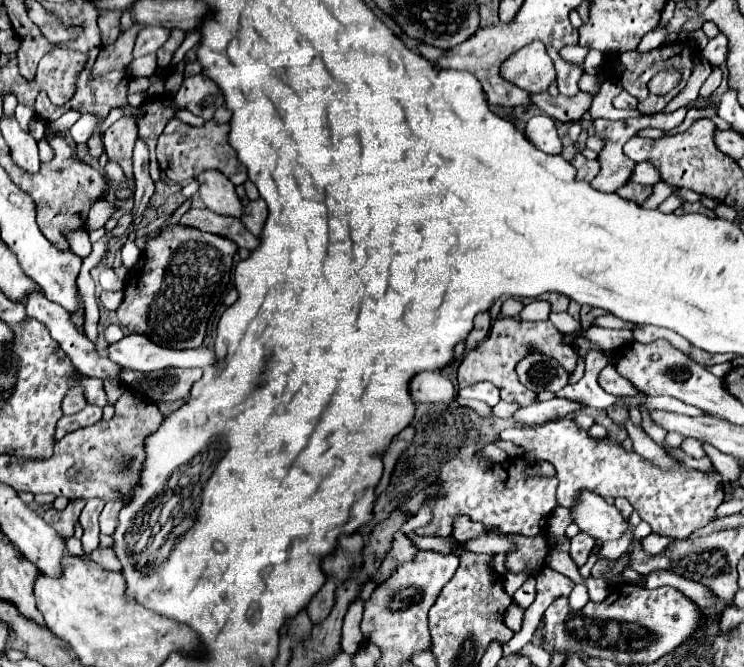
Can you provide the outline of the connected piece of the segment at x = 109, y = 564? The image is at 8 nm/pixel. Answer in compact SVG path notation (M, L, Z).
M98 547L91 553L91 560L97 562L97 564L101 564L107 570L121 572L121 564L119 564L119 560L117 560L117 556L115 556L112 548Z

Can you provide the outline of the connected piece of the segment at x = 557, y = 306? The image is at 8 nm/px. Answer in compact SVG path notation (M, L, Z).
M541 294L537 300L545 300L551 304L553 312L565 312L569 306L569 298L563 294Z

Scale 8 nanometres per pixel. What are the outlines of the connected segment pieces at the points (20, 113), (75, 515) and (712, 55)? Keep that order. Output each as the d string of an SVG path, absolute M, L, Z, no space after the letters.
M19 104L17 110L15 110L15 116L17 116L19 126L21 126L23 130L27 130L27 124L29 124L29 120L35 116L35 110L33 110L31 106L23 106L23 104Z
M71 500L65 510L57 512L57 510L51 508L51 510L45 512L43 518L45 518L45 522L49 522L61 536L71 538L71 536L73 536L75 522L79 520L79 514L81 514L83 506L85 506L85 500Z
M719 32L715 38L709 38L705 46L705 58L711 62L711 66L721 66L725 62L725 56L727 56L727 36Z

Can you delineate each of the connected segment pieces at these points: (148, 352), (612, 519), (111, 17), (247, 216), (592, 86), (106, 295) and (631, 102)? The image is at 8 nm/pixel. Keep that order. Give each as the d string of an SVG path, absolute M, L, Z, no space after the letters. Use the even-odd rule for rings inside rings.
M129 334L107 348L109 358L129 370L153 372L165 368L205 368L215 364L215 352L207 348L171 350L163 348L143 334Z
M583 492L571 514L575 524L597 540L617 540L629 530L629 522L621 512L593 492Z
M101 10L101 14L99 14L99 28L101 28L103 44L115 42L117 36L121 34L119 18L121 18L119 10Z
M259 198L259 200L251 200L251 202L245 204L241 222L247 226L247 230L249 230L251 234L259 236L261 230L263 230L265 220L267 220L267 204L263 202L263 198Z
M583 74L581 78L579 78L579 90L581 92L587 92L587 94L597 94L599 92L599 88L601 88L601 82L599 82L599 78L597 76L593 76L593 74Z
M101 292L99 300L107 310L117 310L119 304L123 302L123 292Z
M623 90L621 94L615 96L613 106L615 106L615 108L637 108L637 100L635 100L631 94L627 94L627 92Z

